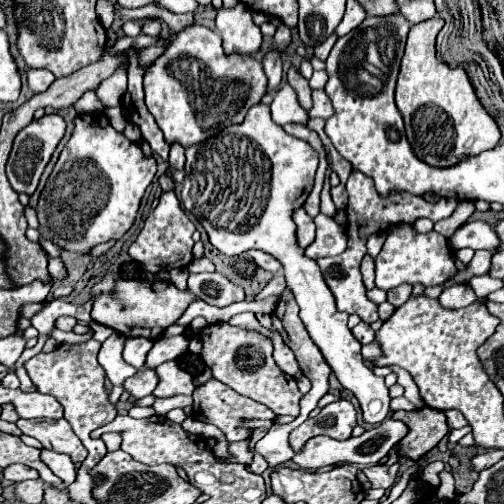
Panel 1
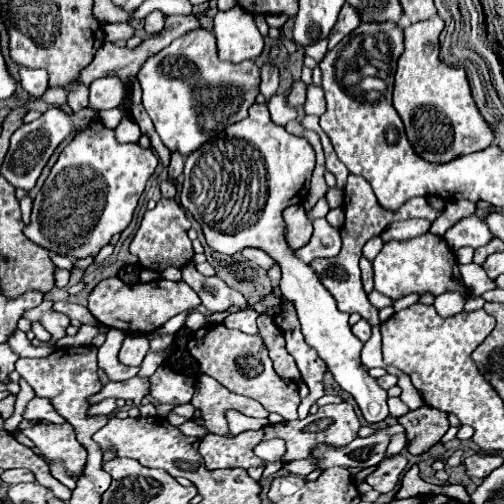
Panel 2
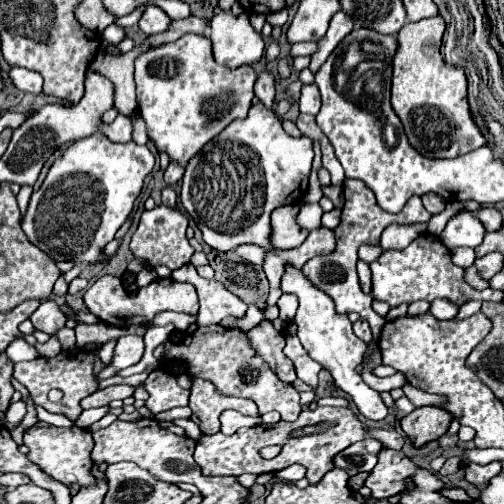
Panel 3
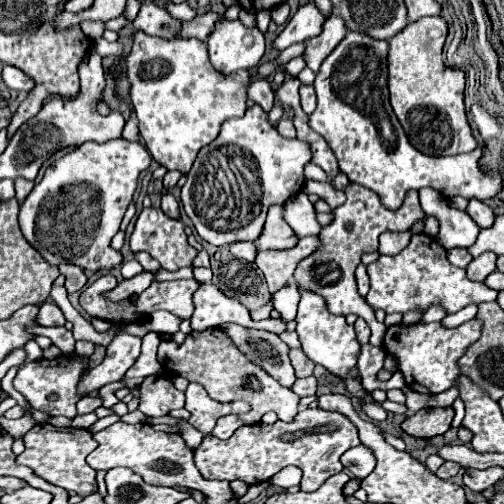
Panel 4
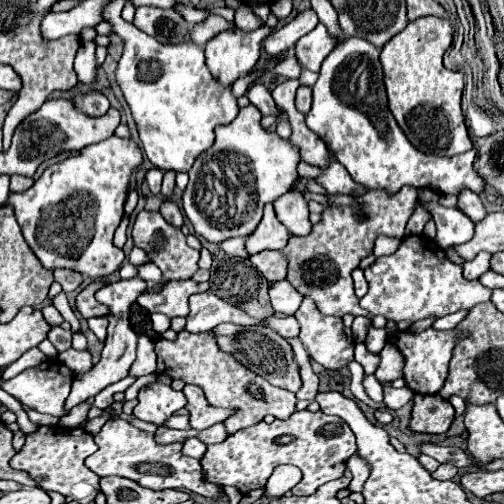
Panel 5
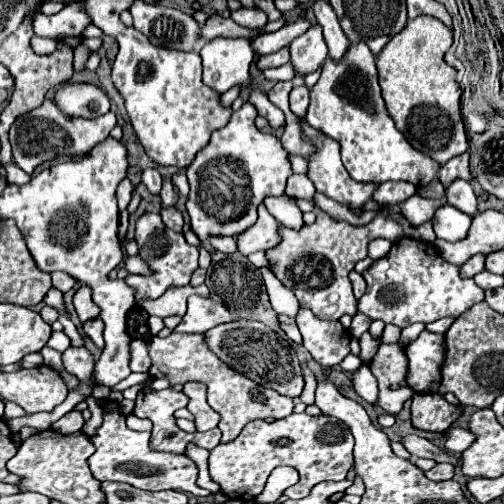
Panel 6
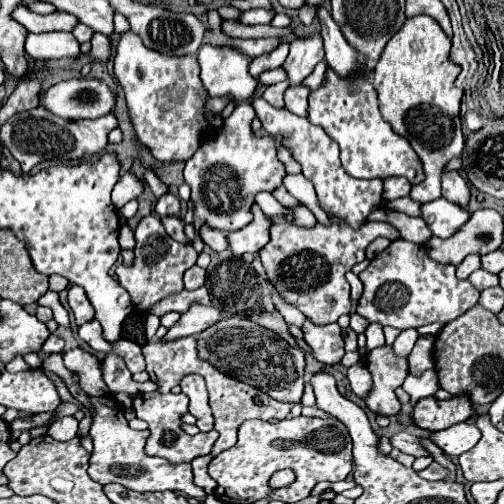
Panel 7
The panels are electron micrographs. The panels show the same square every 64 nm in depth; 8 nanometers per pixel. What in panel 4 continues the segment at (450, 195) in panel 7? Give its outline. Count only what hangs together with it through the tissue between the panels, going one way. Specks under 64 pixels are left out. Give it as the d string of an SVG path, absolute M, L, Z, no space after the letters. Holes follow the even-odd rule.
M470 200L466 212L472 216L472 220L476 220L476 224L480 224L480 228L490 228L496 220L496 214L492 212L492 208L478 200Z

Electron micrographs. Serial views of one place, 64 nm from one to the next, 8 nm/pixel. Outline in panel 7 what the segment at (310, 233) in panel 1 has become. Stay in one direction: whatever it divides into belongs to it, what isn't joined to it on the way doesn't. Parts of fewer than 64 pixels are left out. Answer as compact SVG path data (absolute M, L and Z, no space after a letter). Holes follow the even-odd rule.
M258 204L252 206L252 214L254 214L252 224L242 228L240 232L226 234L226 238L230 242L230 250L234 252L234 256L242 256L246 252L256 254L270 242L270 226L272 226L270 218L260 210Z

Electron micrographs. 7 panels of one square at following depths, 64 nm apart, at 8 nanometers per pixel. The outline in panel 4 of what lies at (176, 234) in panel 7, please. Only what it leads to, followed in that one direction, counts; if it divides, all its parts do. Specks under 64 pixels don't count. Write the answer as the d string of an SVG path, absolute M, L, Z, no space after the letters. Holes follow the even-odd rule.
M164 192L164 194L162 194L162 210L164 210L168 216L180 218L180 212L178 212L178 202L176 202L176 198L174 198L170 192Z

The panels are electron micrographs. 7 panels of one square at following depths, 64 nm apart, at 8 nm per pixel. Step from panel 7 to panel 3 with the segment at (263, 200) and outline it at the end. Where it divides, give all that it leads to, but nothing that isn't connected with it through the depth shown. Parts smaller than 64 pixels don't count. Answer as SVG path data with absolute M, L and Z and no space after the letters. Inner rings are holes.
M300 202L300 214L298 214L298 222L308 228L314 230L320 226L320 218L322 218L324 210L320 208L320 204L304 204Z

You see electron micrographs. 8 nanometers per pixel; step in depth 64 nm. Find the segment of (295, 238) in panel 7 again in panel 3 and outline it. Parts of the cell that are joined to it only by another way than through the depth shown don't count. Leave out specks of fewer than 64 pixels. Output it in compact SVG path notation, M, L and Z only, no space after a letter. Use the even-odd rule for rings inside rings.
M348 178L344 182L344 208L342 208L342 222L340 226L334 230L336 234L336 250L332 254L326 254L326 256L316 256L312 260L308 260L302 270L304 274L320 288L324 290L336 304L336 312L338 314L350 314L350 312L358 312L362 318L368 320L373 338L378 340L380 336L380 330L384 326L384 318L378 316L374 310L372 310L372 296L366 296L360 288L360 282L358 282L358 272L356 272L356 262L358 262L358 248L362 244L378 244L380 242L380 234L386 226L390 224L418 224L418 222L428 222L432 218L432 214L422 206L422 200L420 196L412 196L408 200L408 204L398 212L398 214L390 214L390 212L384 212L376 198L374 198L374 192L362 182L362 180L352 180Z

